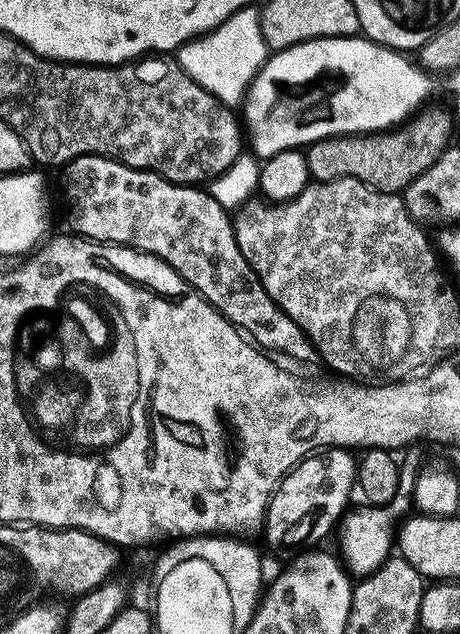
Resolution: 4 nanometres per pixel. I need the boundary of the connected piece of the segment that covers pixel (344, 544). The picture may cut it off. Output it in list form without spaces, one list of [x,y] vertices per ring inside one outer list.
[[[411,461],[401,465],[400,489],[391,505],[366,506],[361,511],[350,510],[342,520],[339,535],[341,533],[341,553],[346,570],[357,579],[370,577],[375,571],[382,568],[385,562],[390,560],[395,545],[395,530],[397,524],[408,518],[414,510],[413,495],[415,483],[421,474],[421,466]]]

